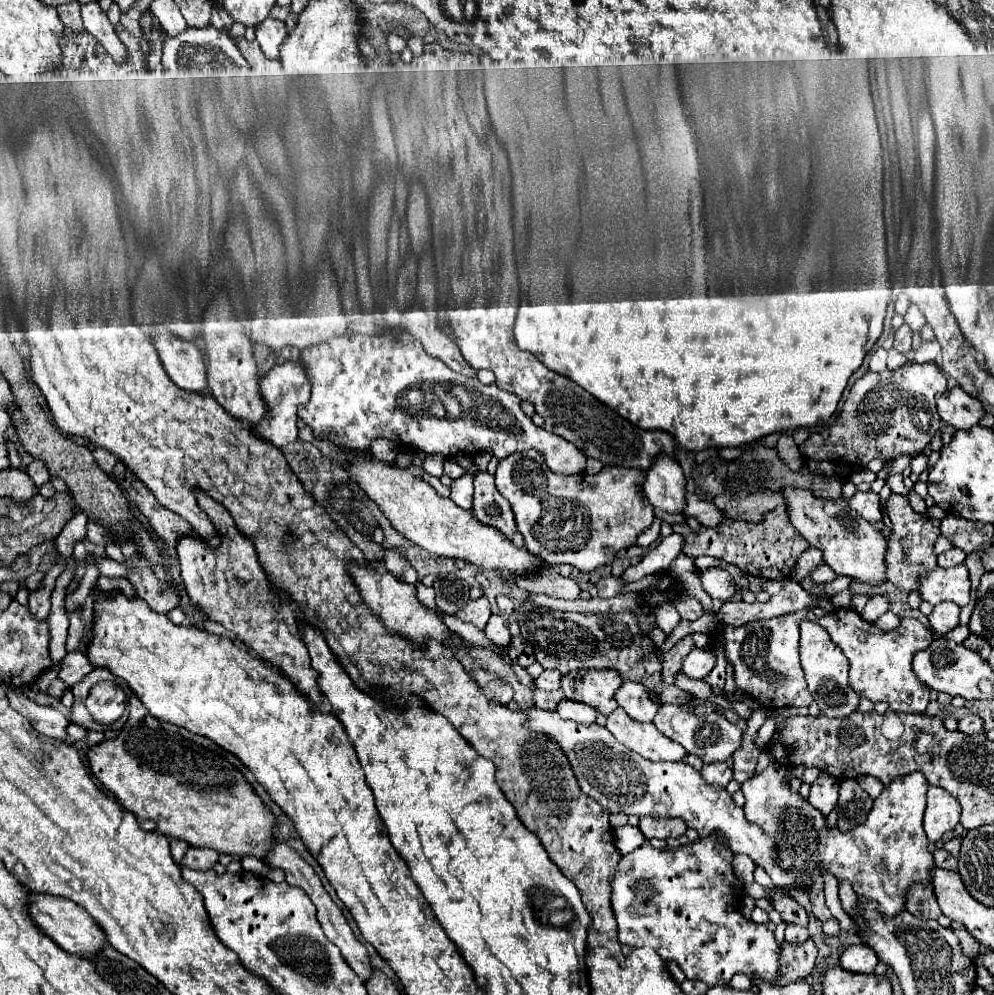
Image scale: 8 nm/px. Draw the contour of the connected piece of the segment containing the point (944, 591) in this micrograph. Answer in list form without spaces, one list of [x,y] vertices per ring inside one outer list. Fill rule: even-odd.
[[[958,565],[952,569],[934,569],[922,577],[920,595],[924,601],[938,605],[944,601],[952,601],[960,607],[970,603],[970,577],[966,565]]]

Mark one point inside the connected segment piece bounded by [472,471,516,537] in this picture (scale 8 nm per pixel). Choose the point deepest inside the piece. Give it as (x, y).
(489, 507)

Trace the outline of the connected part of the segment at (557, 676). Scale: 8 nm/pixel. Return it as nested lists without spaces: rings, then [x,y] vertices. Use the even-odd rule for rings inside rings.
[[[542,671],[542,675],[534,681],[534,685],[542,691],[556,691],[560,689],[562,673],[560,671]]]

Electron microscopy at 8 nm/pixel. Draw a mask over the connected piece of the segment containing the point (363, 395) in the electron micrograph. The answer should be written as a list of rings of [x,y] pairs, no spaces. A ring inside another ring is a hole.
[[[390,331],[384,335],[360,335],[360,333],[350,333],[348,337],[336,337],[328,343],[314,345],[312,349],[302,351],[302,363],[308,369],[310,383],[312,383],[312,397],[308,405],[304,405],[298,411],[298,417],[304,419],[304,423],[314,431],[314,435],[322,441],[330,441],[340,449],[350,449],[350,451],[368,451],[372,441],[376,439],[388,439],[398,445],[398,441],[406,447],[416,447],[424,451],[426,455],[444,455],[444,457],[454,457],[456,453],[460,455],[476,455],[482,451],[492,451],[494,457],[504,459],[512,453],[518,451],[528,451],[536,449],[542,453],[546,459],[548,467],[554,473],[560,475],[574,475],[582,473],[586,467],[586,455],[576,449],[570,441],[564,441],[562,437],[556,437],[554,433],[548,433],[542,427],[536,427],[530,417],[524,415],[520,407],[520,399],[512,393],[504,393],[496,385],[482,385],[476,377],[464,377],[456,371],[452,371],[448,365],[444,365],[440,359],[430,357],[422,345],[406,331]],[[436,385],[444,385],[446,397],[450,391],[462,391],[462,401],[460,403],[460,415],[452,417],[446,407],[448,405],[436,405],[430,401],[418,401],[410,399],[412,389],[420,391],[424,395],[426,391],[436,391]]]

